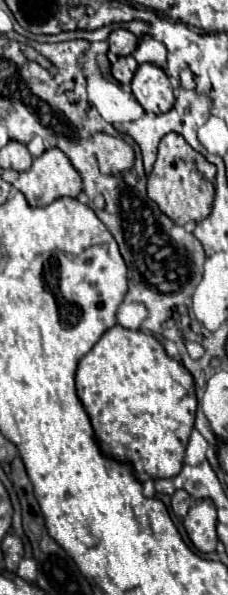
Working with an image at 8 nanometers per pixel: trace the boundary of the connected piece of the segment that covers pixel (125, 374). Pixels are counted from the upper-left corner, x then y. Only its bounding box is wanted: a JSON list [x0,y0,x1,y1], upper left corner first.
[75,325,197,483]

